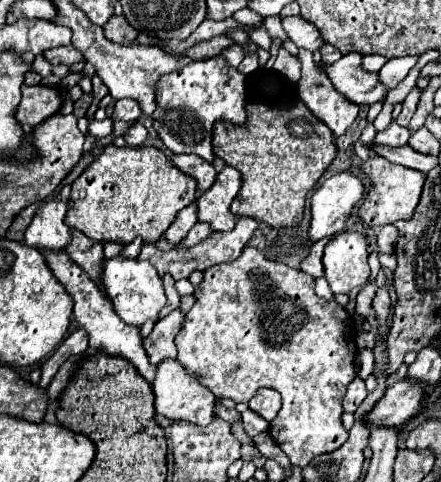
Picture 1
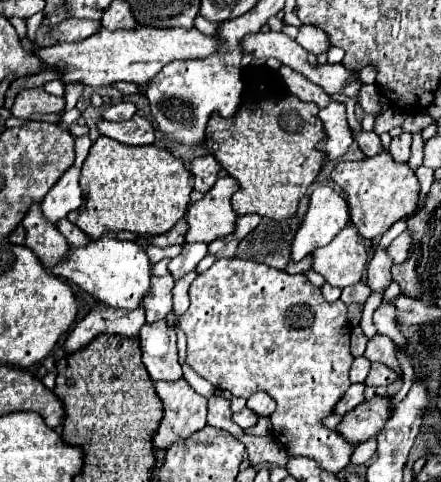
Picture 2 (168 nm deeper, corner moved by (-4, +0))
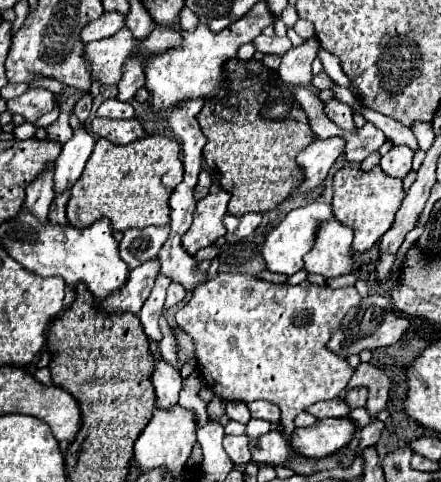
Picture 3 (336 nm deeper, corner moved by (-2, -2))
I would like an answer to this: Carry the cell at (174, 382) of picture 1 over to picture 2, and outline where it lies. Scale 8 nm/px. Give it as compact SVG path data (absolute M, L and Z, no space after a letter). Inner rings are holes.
M184 378L178 382L156 382L154 388L164 404L164 418L152 436L154 450L184 442L206 426L206 398L194 392Z

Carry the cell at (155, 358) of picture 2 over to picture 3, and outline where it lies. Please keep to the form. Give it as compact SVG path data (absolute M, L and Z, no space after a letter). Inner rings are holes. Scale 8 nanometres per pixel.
M150 340L150 354L154 358L154 370L150 374L150 380L154 384L156 390L156 398L158 398L158 406L162 408L170 408L172 404L178 402L178 392L182 388L182 376L176 368L172 368L160 354L158 350L158 342Z

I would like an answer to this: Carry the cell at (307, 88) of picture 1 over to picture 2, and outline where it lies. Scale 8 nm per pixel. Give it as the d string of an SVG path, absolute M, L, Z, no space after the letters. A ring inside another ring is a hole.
M330 102L330 106L322 108L318 116L324 122L326 138L322 142L318 142L316 148L326 154L328 162L342 158L352 144L352 134L350 134L350 126L346 120L344 104Z

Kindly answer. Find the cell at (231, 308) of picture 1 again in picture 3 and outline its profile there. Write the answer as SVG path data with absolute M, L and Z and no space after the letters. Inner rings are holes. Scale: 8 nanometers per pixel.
M220 272L216 278L206 280L194 292L190 302L178 310L176 322L184 328L184 332L192 338L198 372L202 374L206 386L214 392L214 396L224 400L268 400L276 404L282 412L280 426L284 436L290 440L296 424L294 418L300 412L306 412L308 406L320 400L336 398L350 382L354 368L346 362L346 358L328 350L328 340L340 328L346 312L360 304L360 294L356 288L320 288L312 282L302 282L298 286L292 284L272 284L260 280L252 274L226 274Z

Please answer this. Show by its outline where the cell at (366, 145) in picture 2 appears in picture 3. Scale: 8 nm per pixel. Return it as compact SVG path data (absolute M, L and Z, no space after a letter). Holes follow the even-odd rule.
M332 100L332 102L326 102L326 114L328 118L342 130L346 132L356 132L356 124L354 124L354 112L348 104L344 102L338 102L338 100Z

